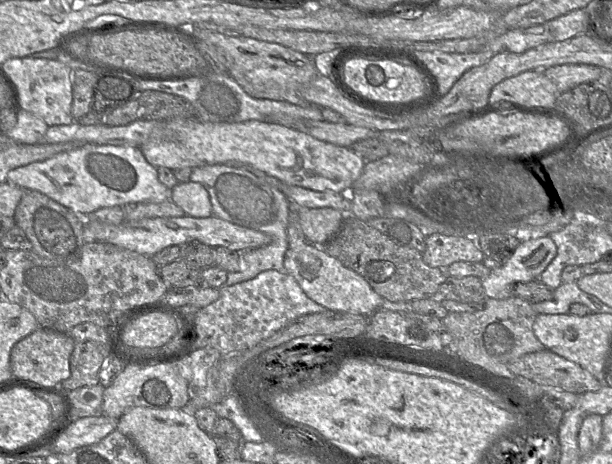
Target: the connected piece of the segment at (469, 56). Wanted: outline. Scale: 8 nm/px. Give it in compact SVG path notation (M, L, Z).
M490 50L469 53L446 53L440 51L413 52L436 77L441 96L446 95L465 72L485 64L495 54Z

